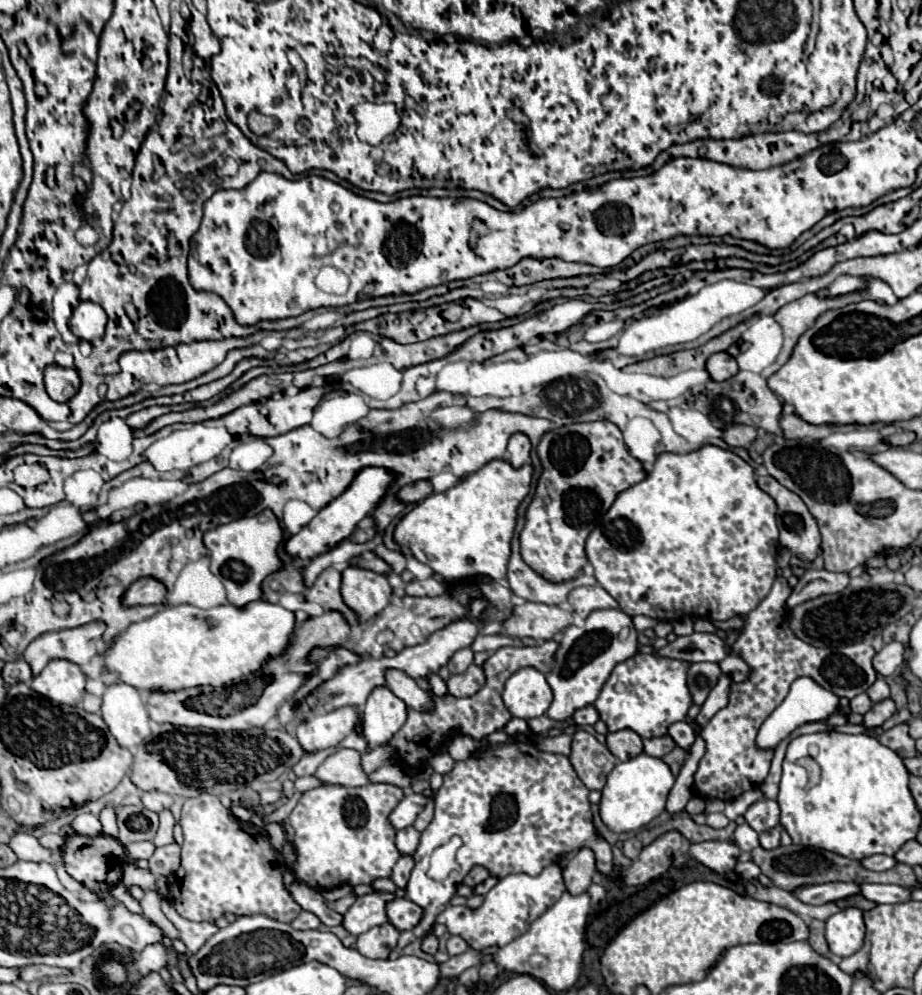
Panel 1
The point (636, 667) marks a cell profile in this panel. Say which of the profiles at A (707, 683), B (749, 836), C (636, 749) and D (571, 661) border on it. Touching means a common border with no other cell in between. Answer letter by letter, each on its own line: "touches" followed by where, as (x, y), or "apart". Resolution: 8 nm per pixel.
A: touches (687, 686)
B: apart
C: touches (628, 728)
D: touches (610, 673)

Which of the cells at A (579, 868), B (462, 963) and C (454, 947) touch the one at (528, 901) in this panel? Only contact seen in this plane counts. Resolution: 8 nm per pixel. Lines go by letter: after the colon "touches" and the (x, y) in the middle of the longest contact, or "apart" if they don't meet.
A: touches (562, 878)
B: touches (475, 951)
C: touches (461, 939)

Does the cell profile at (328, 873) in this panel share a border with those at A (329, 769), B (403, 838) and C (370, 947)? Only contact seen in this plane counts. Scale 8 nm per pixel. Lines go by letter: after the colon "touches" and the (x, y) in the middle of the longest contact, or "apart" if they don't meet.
A: touches (344, 785)
B: touches (396, 845)
C: apart

